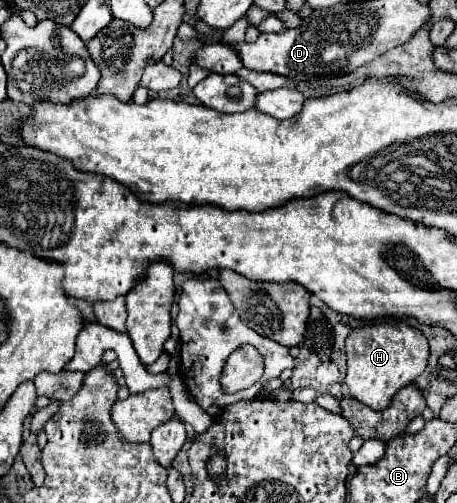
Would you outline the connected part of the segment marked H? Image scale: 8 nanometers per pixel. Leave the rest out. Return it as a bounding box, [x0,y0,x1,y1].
[344,322,428,408]

